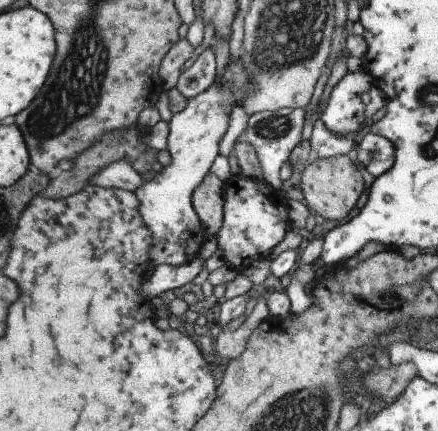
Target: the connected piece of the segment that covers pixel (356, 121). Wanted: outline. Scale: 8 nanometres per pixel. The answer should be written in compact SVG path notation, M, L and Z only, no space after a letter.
M364 68L348 71L330 94L321 116L324 124L339 135L360 130L365 120L365 105L361 96L374 85L371 75Z

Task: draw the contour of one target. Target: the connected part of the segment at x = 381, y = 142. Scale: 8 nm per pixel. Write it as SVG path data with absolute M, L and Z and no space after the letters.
M371 131L358 143L358 152L353 158L355 162L360 161L375 177L379 177L392 168L395 148L385 136Z

